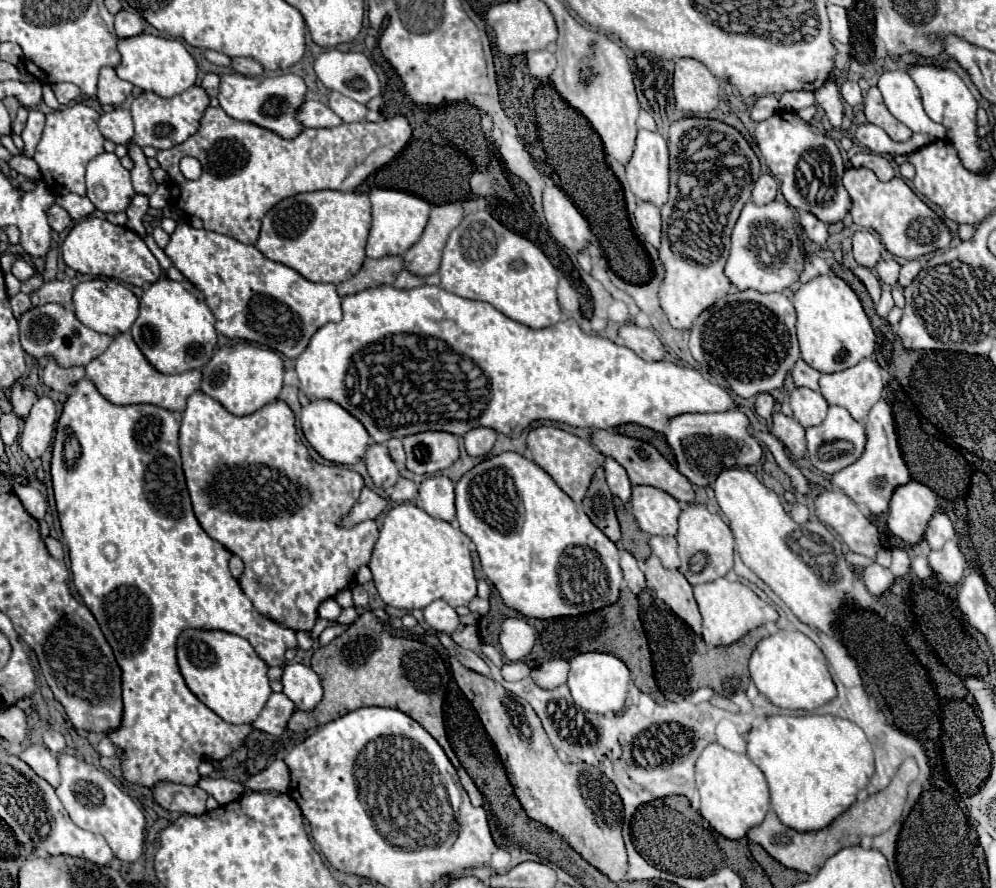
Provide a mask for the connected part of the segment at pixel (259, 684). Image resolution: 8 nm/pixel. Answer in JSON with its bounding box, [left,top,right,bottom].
[176,628,272,724]

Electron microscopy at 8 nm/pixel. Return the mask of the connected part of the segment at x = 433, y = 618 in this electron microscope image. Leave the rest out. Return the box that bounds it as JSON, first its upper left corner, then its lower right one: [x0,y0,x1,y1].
[424,600,460,634]

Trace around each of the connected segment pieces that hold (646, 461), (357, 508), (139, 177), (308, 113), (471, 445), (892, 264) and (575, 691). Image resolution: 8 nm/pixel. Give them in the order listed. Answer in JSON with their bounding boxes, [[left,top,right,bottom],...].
[[592,430,694,504],[342,486,390,526],[126,142,156,196],[298,100,342,128],[464,426,496,456],[876,260,900,286],[566,652,630,714]]

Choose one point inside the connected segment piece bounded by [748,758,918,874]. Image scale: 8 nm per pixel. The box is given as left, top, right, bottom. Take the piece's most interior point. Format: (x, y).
(805, 851)

